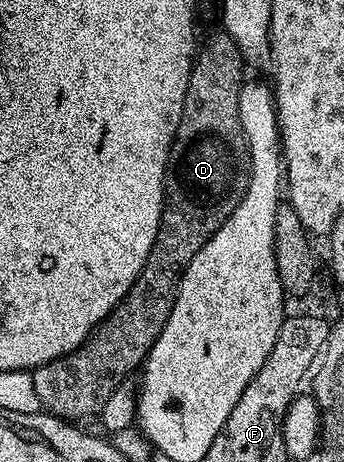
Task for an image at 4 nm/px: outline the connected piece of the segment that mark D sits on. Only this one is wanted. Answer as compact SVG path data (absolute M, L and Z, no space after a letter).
M218 31L215 37L206 41L206 46L197 50L194 67L190 71L190 82L184 95L182 114L174 142L170 144L170 158L166 161L166 187L162 202L162 222L158 228L156 239L152 243L152 251L132 287L124 295L124 299L108 316L101 321L89 341L74 349L68 355L52 359L33 370L36 383L36 395L40 399L42 409L47 413L71 423L82 423L85 417L101 414L104 403L112 395L117 385L131 376L134 368L145 362L146 354L156 343L160 331L164 331L164 323L168 323L168 315L176 303L178 288L182 282L188 263L192 263L192 255L208 243L208 239L222 226L240 199L246 194L248 180L248 154L246 137L242 133L242 124L238 114L238 96L244 80L244 62L233 39L224 31Z

